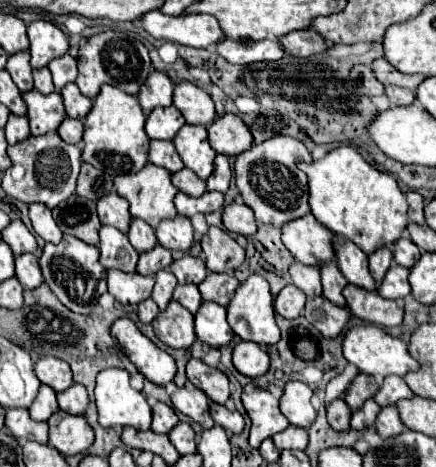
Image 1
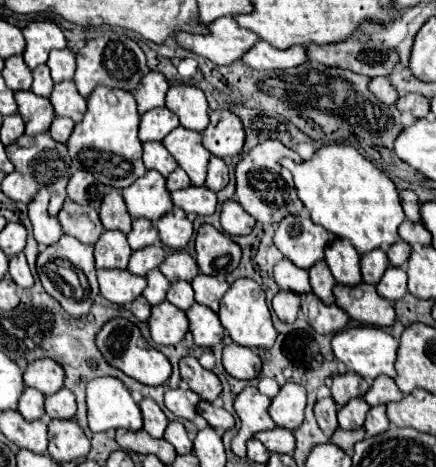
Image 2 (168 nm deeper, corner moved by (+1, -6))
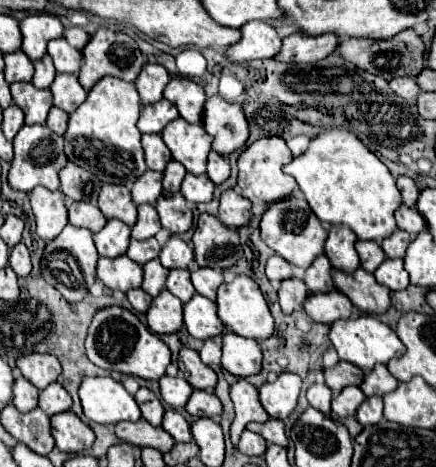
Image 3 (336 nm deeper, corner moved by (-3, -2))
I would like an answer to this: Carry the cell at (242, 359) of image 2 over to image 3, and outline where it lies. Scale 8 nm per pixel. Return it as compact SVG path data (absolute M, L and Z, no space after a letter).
M236 333L224 335L222 367L236 377L250 377L262 369L262 351L258 341L244 339Z

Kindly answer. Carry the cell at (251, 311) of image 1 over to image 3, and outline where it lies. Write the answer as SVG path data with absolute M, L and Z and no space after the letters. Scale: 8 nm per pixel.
M236 275L230 283L224 283L218 289L216 305L218 305L218 317L234 333L238 333L242 337L256 339L256 341L272 337L272 333L274 333L272 313L270 313L270 309L266 305L266 299L264 299L258 283L252 277L248 277L248 275Z

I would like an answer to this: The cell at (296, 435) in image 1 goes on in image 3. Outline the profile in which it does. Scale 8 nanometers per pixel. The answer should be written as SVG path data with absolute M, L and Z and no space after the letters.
M268 419L266 423L248 423L246 425L250 431L260 433L268 443L288 447L288 437L284 431L284 423L280 419Z

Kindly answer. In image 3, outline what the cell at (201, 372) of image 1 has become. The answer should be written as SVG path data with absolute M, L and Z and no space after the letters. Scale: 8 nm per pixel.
M182 347L180 355L178 355L178 367L184 373L186 381L194 387L194 389L214 389L218 383L218 375L214 373L214 369L210 369L208 365L202 363L200 355L194 349Z

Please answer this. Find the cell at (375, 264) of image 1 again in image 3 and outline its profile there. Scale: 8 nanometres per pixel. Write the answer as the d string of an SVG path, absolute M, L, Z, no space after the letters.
M358 241L356 251L360 255L360 267L368 273L374 273L376 267L386 259L382 247L376 241Z

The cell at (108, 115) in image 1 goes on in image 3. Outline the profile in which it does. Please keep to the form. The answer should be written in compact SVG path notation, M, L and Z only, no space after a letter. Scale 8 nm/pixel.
M116 77L100 79L90 91L86 101L70 115L68 131L64 133L64 151L68 159L92 171L102 183L118 183L132 187L134 181L148 169L140 145L142 133L136 127L142 103L134 83Z

